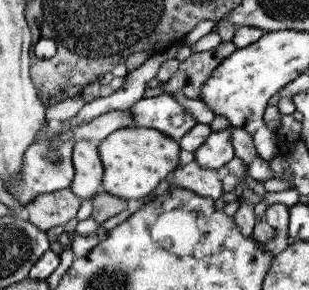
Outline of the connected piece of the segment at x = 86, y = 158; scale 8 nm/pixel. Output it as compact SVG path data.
M78 140L74 144L72 156L75 176L70 190L81 201L92 200L103 192L101 188L104 168L100 161L98 146L88 140Z

